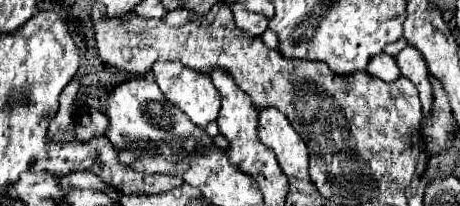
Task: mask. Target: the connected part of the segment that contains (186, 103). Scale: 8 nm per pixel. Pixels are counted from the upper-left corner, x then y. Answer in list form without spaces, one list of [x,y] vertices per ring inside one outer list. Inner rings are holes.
[[[156,62],[156,66],[152,66],[152,74],[154,74],[156,84],[164,92],[164,96],[168,98],[168,102],[172,102],[180,110],[184,110],[186,116],[196,126],[206,128],[218,116],[220,96],[218,96],[218,90],[214,88],[214,84],[210,82],[208,76],[204,76],[200,72],[194,72],[186,66],[180,66],[180,62]]]

